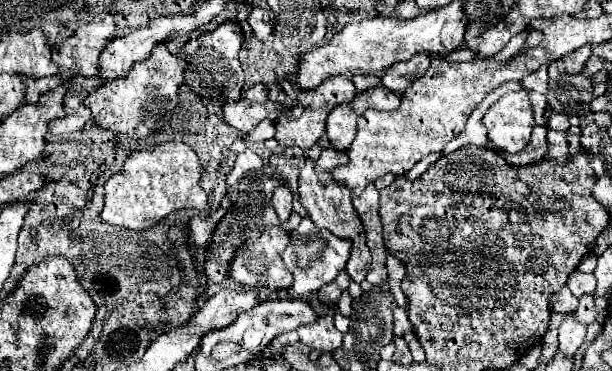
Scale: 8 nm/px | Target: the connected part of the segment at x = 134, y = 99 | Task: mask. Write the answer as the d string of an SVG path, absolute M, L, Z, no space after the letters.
M165 42L155 44L153 52L147 60L137 61L133 64L129 76L121 80L113 80L113 84L101 86L95 92L91 92L83 102L93 110L93 118L101 128L107 128L117 133L131 134L135 132L139 142L143 144L139 148L147 148L147 136L151 132L163 130L169 134L171 116L173 110L179 106L179 86L185 76L185 60L171 54L165 46Z

